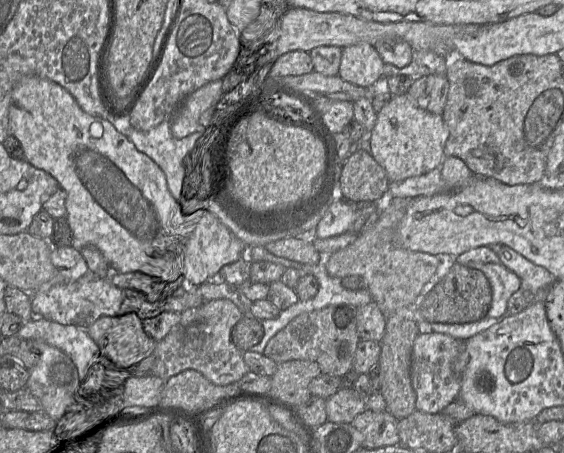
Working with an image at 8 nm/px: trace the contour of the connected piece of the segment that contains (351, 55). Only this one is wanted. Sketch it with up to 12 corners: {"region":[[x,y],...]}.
{"region":[[373,45],[342,49],[338,76],[372,89],[383,78]]}

